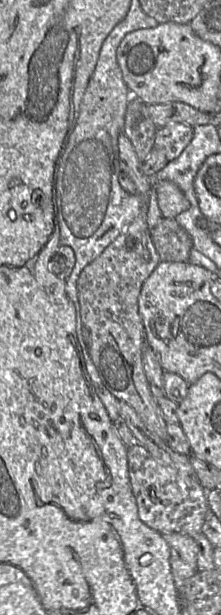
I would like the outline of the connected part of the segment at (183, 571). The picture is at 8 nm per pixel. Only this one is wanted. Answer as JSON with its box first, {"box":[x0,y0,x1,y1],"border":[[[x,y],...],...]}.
{"box":[163,532,199,588],"border":[[[174,532],[163,536],[170,548],[170,566],[176,588],[178,588],[178,585],[183,585],[198,571],[199,545],[194,537],[185,534]]]}

